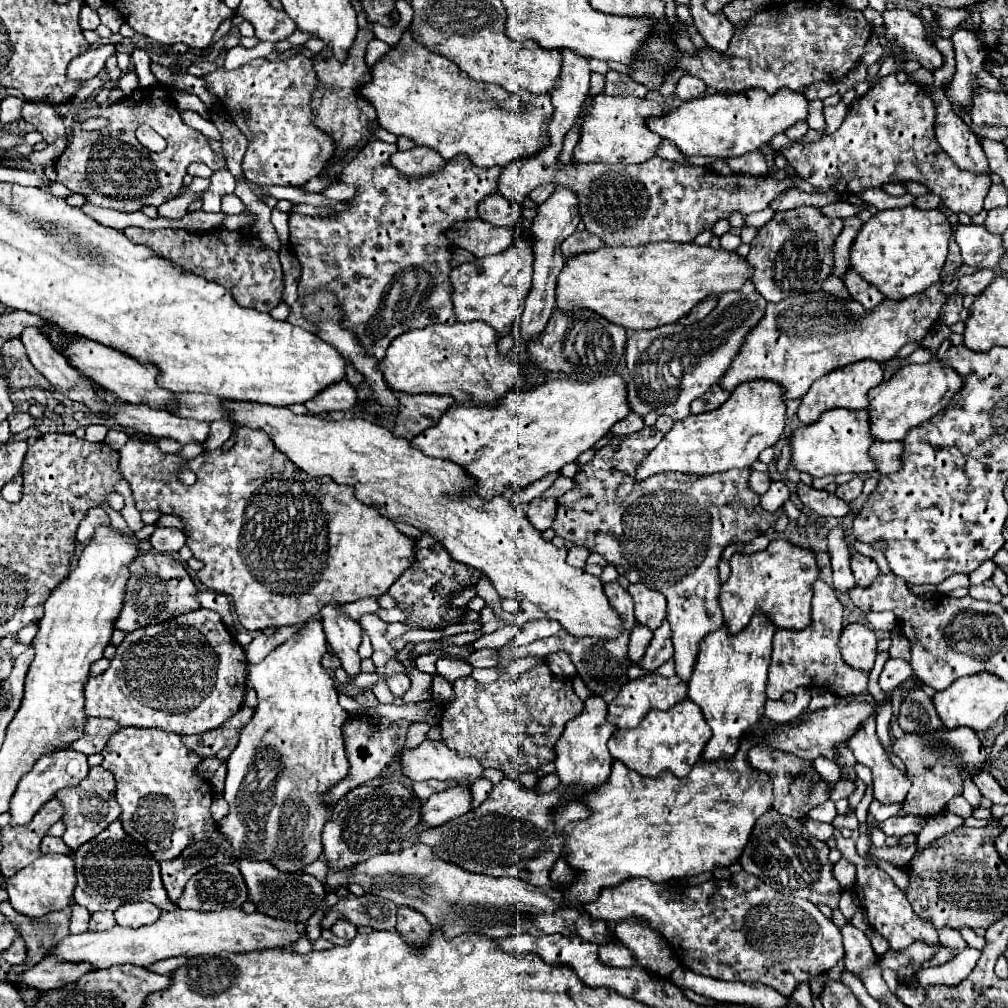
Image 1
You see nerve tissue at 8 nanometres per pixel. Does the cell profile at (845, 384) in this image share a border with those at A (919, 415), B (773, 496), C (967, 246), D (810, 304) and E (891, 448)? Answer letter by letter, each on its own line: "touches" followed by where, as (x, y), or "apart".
A: touches (868, 393)
B: apart
C: apart
D: touches (836, 369)
E: apart

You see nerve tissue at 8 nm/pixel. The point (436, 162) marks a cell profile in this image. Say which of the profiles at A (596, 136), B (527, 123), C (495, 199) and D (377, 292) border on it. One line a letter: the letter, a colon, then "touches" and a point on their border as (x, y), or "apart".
A: apart
B: touches (433, 149)
C: apart
D: touches (411, 176)

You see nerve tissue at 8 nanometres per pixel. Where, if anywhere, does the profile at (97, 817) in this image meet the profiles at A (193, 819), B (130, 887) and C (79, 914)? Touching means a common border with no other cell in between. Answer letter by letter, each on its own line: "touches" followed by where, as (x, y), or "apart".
A: touches (115, 788)
B: touches (96, 835)
C: apart

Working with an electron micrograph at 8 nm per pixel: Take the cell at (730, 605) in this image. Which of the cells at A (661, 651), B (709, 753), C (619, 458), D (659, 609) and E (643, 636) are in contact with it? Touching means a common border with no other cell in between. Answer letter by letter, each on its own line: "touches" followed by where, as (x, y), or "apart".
A: apart
B: touches (748, 624)
C: touches (718, 605)
D: apart
E: apart

